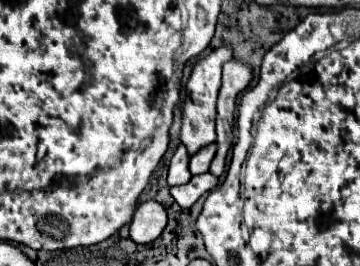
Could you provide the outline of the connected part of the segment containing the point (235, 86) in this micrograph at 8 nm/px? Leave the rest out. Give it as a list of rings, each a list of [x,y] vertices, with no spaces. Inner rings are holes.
[[[228,61],[224,65],[222,75],[222,87],[218,97],[218,121],[216,121],[216,133],[218,133],[218,151],[210,165],[210,173],[220,177],[226,167],[226,155],[234,141],[234,111],[236,111],[236,97],[248,87],[252,79],[252,69],[246,63],[240,61]]]

